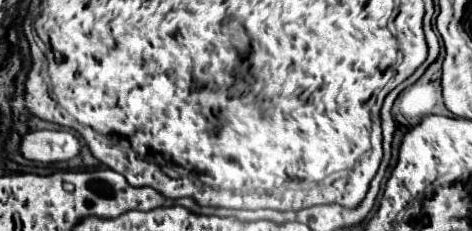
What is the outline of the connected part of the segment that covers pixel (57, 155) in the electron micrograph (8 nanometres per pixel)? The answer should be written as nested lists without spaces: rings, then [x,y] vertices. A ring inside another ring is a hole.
[[[37,130],[23,138],[21,152],[35,162],[65,162],[79,156],[81,144],[65,130]]]

